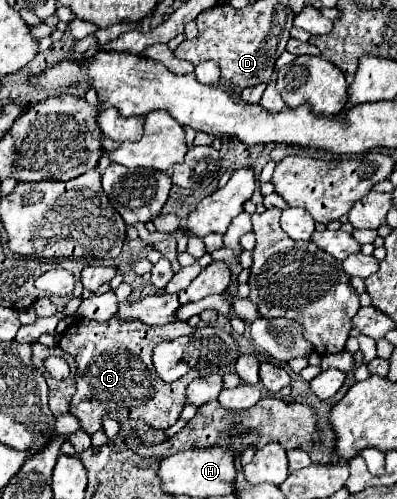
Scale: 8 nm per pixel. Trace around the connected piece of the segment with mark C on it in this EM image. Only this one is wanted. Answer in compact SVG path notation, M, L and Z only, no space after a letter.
M77 319L71 327L71 335L67 337L67 329L61 333L61 349L71 353L77 361L77 391L71 399L71 413L81 421L83 431L87 431L89 435L103 431L103 415L109 415L111 419L115 419L117 423L125 423L129 419L133 421L145 421L149 427L153 429L167 429L169 425L173 425L179 417L181 409L183 409L183 401L185 401L185 387L201 377L205 371L191 371L185 377L177 379L175 383L165 383L157 373L155 367L151 363L151 353L155 349L155 345L159 341L165 339L177 339L181 335L189 335L191 327L187 323L171 323L171 325L143 325L141 321L117 321L117 319L109 319L105 323L99 321L91 321L91 319Z

